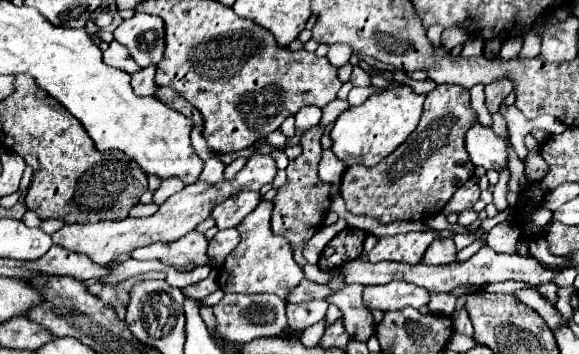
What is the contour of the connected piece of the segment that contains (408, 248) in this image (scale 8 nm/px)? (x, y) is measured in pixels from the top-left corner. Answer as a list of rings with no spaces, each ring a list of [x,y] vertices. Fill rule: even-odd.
[[[435,231],[381,237],[379,243],[373,247],[373,251],[369,253],[369,261],[371,263],[397,261],[397,263],[417,265],[423,261],[423,253],[435,237],[437,237]]]

